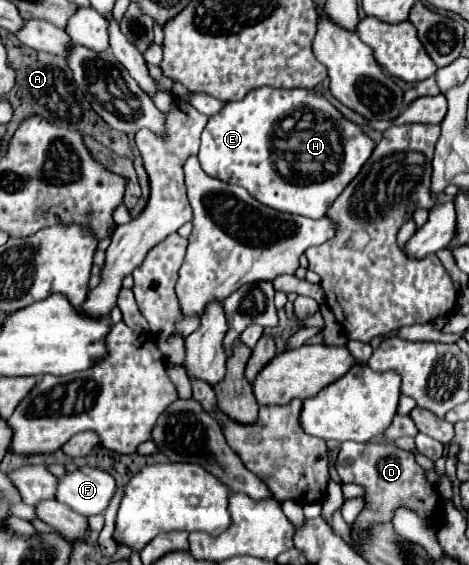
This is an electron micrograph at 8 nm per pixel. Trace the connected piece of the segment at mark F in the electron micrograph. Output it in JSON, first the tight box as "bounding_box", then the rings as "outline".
{"bounding_box":[56,465,116,517],"outline":[[[84,465],[76,471],[66,471],[66,475],[58,479],[56,501],[68,505],[72,511],[84,517],[90,517],[106,511],[114,491],[116,483],[112,475]]]}

